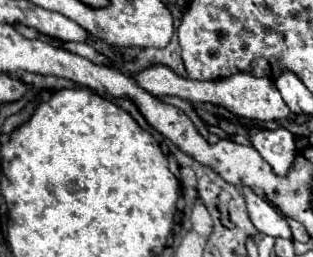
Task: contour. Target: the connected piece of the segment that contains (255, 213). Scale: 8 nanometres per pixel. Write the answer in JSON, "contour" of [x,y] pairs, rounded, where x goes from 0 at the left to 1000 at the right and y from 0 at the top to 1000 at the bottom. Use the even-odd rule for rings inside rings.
{"contour":[[[776,728],[776,767],[796,813],[796,844],[815,875],[815,891],[827,891],[840,914],[866,914],[866,922],[904,922],[936,938],[936,907],[930,883],[917,875],[911,844],[891,837],[847,774],[834,774],[827,759],[815,759],[802,735]]]}

